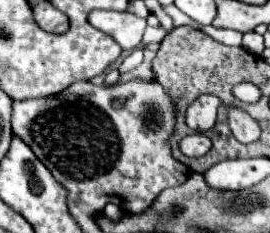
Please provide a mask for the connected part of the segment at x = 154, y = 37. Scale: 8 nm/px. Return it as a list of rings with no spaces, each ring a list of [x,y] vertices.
[[[147,27],[145,35],[143,35],[143,47],[147,47],[149,43],[159,43],[163,39],[163,33],[167,33],[165,29],[155,29],[155,27]]]

